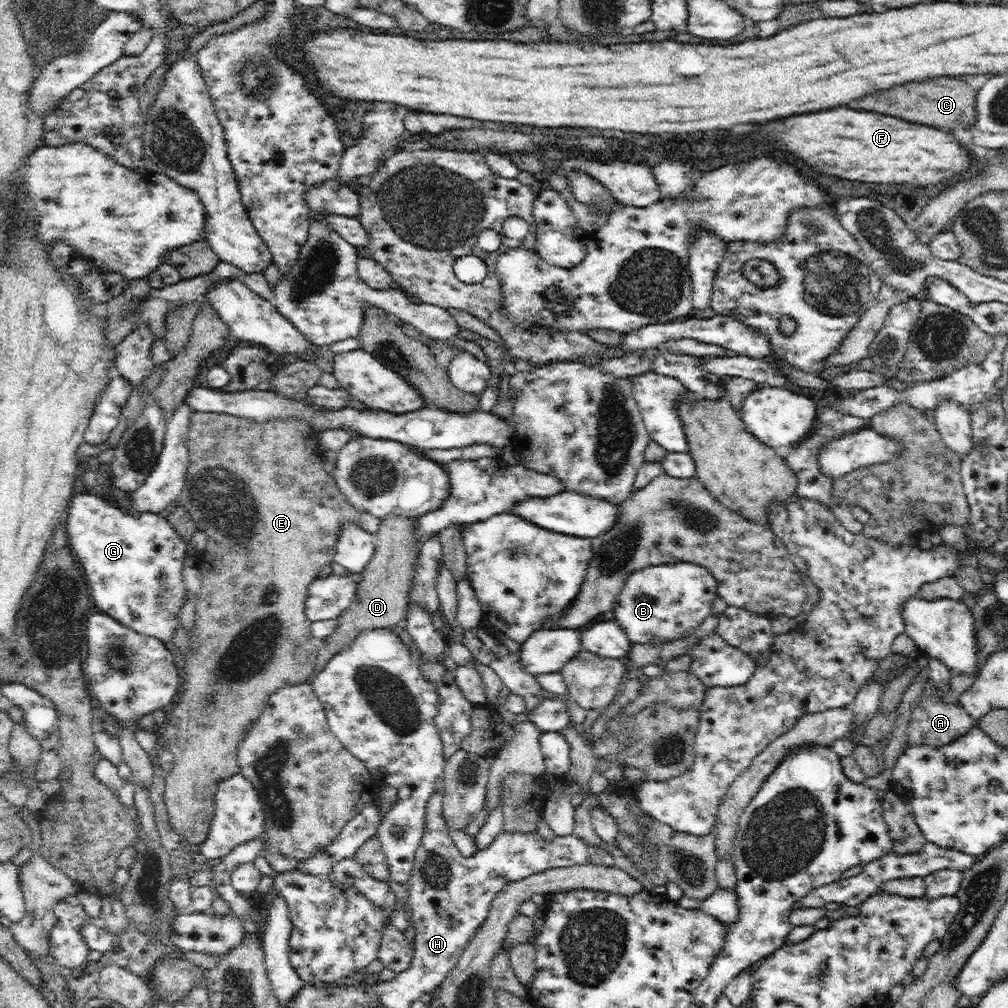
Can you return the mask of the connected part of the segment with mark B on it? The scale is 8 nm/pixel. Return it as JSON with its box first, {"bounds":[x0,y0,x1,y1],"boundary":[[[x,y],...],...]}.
{"bounds":[612,564,717,644],"boundary":[[[658,564],[654,566],[646,566],[642,570],[630,572],[620,594],[614,600],[612,612],[614,619],[622,630],[628,635],[628,639],[632,644],[644,644],[647,642],[654,642],[656,639],[664,640],[665,642],[672,642],[684,636],[691,636],[694,634],[696,628],[704,622],[707,616],[710,616],[710,608],[712,602],[717,597],[717,586],[714,575],[701,564]]]}

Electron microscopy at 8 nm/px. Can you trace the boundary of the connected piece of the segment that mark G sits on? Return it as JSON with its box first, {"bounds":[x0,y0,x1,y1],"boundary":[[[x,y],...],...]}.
{"bounds":[66,492,186,644],"boundary":[[[88,492],[80,493],[71,498],[68,507],[70,512],[66,528],[70,549],[80,568],[84,570],[93,608],[106,613],[138,634],[156,637],[164,644],[171,641],[174,629],[181,626],[179,614],[185,603],[182,564],[186,556],[186,542],[183,538],[168,523],[167,518],[150,512],[140,516],[124,514],[119,507],[112,505],[107,497]]]}

